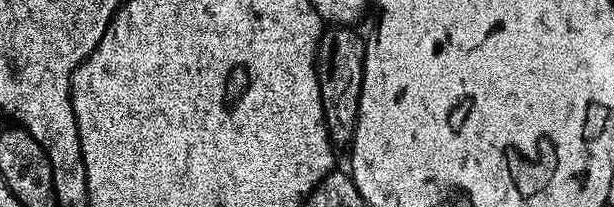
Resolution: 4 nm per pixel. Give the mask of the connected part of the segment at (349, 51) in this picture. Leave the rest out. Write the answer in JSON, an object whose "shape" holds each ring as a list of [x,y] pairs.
{"shape":[[[329,26],[321,30],[316,46],[316,76],[322,97],[324,124],[333,148],[347,148],[352,142],[358,125],[358,109],[362,97],[364,76],[365,36],[360,36],[351,26]]]}

